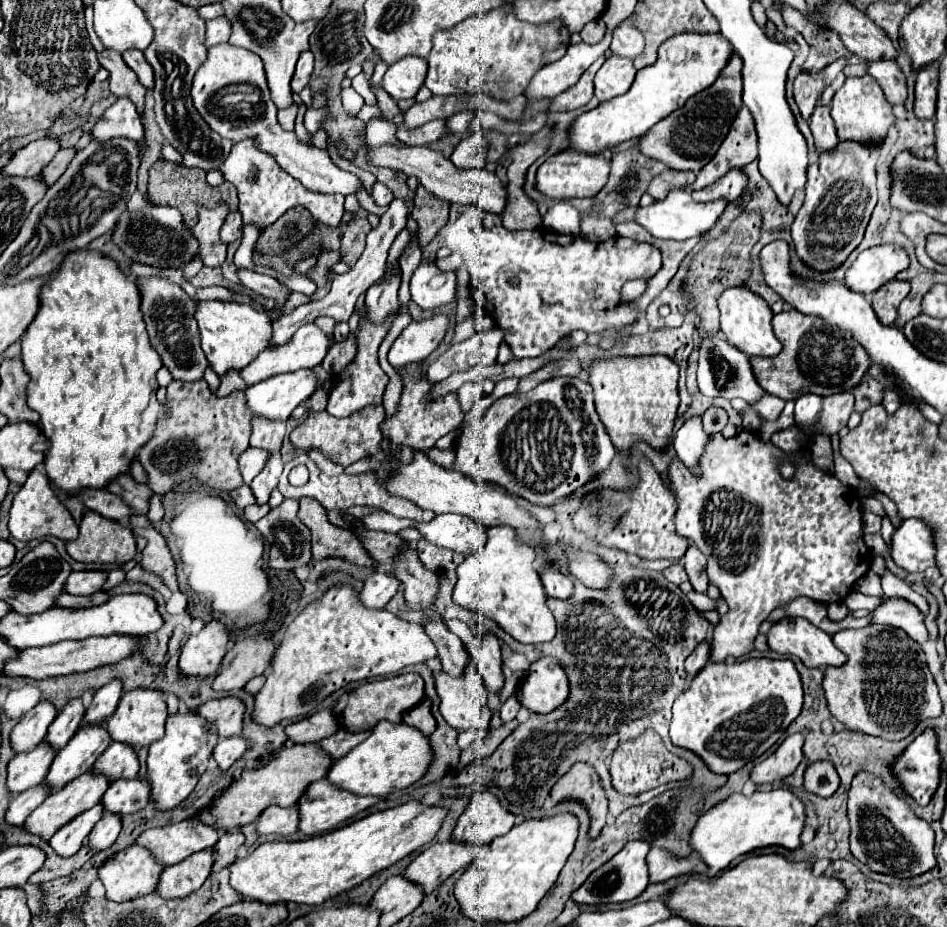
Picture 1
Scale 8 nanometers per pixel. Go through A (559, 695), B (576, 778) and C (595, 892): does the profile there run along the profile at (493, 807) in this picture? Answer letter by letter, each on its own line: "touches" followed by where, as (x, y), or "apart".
A: apart
B: apart
C: apart

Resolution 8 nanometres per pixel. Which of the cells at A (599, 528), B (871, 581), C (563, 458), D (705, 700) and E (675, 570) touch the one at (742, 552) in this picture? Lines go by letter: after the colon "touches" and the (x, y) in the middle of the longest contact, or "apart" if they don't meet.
A: touches (675, 514)
B: touches (861, 578)
C: apart
D: touches (722, 661)
E: apart

